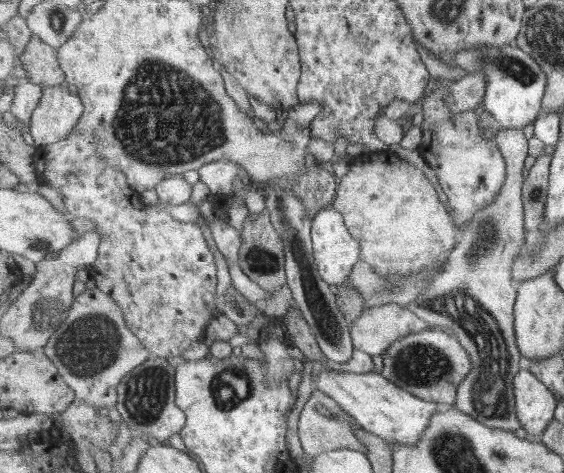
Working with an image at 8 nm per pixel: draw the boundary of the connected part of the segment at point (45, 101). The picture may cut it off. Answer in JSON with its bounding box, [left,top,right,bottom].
[30,84,85,148]

